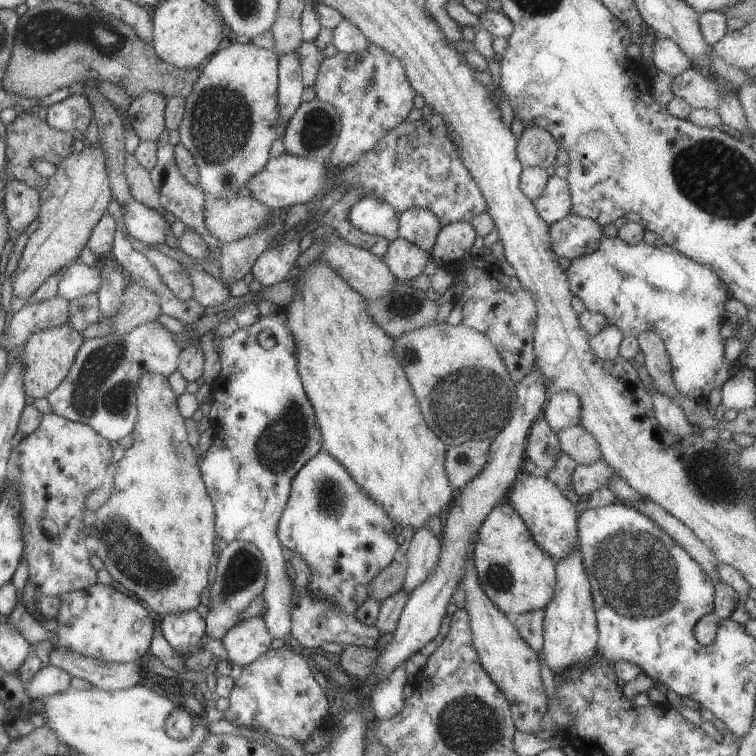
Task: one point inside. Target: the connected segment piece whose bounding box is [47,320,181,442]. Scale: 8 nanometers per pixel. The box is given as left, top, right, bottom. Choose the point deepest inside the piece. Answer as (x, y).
(100, 390)

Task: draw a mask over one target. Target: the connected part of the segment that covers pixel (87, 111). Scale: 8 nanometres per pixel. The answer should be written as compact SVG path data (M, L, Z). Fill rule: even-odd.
M72 94L50 105L46 121L54 130L88 134L88 126L95 118L92 105L85 94Z

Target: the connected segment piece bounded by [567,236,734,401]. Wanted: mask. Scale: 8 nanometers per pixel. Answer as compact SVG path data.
M605 236L598 250L571 259L567 275L573 296L578 296L590 312L602 313L610 325L622 330L624 337L656 332L662 338L670 355L674 384L684 396L706 401L712 390L722 387L731 377L730 370L734 368L734 362L726 359L726 339L720 334L726 321L724 308L731 295L726 282L712 268L698 264L663 242L650 245L642 240L631 245L620 237Z

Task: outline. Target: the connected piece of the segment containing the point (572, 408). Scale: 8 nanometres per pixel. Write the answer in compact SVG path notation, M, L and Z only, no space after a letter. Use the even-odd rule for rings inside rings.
M574 392L549 395L543 412L556 434L564 428L581 424L581 402Z

